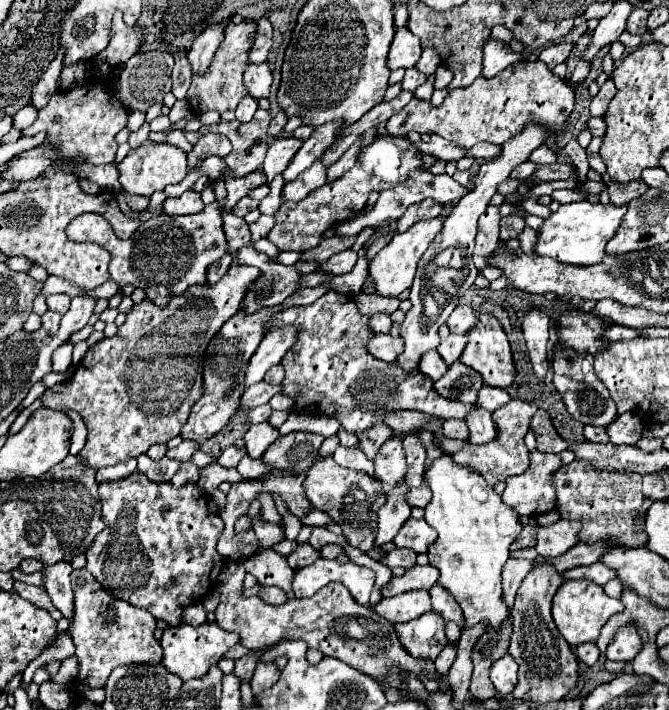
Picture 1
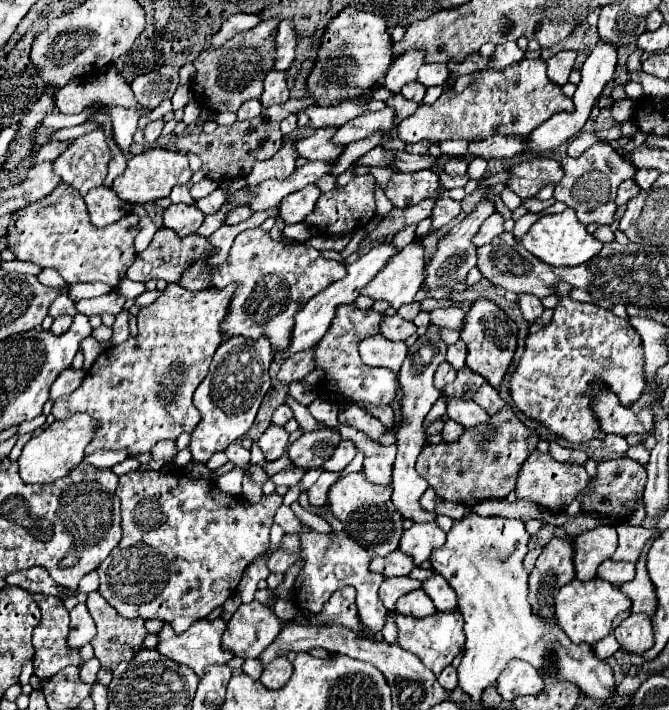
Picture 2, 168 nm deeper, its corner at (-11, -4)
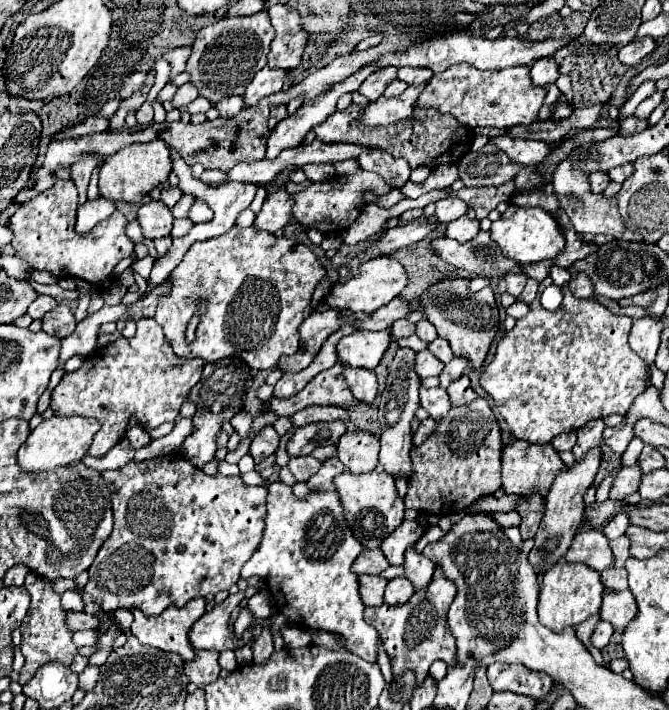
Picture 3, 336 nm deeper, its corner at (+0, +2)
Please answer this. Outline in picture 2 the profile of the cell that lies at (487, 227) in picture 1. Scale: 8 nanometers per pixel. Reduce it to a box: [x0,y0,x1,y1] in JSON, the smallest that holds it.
[474,213,504,247]

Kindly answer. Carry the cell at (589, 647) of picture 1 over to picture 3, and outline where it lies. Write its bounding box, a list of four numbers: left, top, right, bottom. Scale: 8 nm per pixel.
[591,621,613,649]

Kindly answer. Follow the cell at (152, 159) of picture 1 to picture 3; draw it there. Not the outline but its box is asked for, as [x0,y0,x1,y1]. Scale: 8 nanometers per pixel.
[99,141,171,201]

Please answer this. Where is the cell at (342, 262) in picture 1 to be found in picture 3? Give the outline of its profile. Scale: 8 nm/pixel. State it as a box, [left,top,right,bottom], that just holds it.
[153,225,327,369]

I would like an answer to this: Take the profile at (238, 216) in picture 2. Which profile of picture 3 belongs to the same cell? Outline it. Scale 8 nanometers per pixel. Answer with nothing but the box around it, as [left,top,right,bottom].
[189,201,213,223]

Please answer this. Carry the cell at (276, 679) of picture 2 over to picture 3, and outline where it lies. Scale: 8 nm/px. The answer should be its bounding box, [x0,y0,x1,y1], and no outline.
[253,627,273,665]

